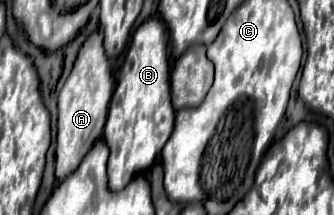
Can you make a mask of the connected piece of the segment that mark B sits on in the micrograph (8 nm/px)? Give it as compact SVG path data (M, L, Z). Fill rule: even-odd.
M151 16L133 32L109 106L103 140L111 150L107 162L111 190L125 188L133 176L153 166L173 132L173 120L175 110L169 96L169 38L163 22Z

